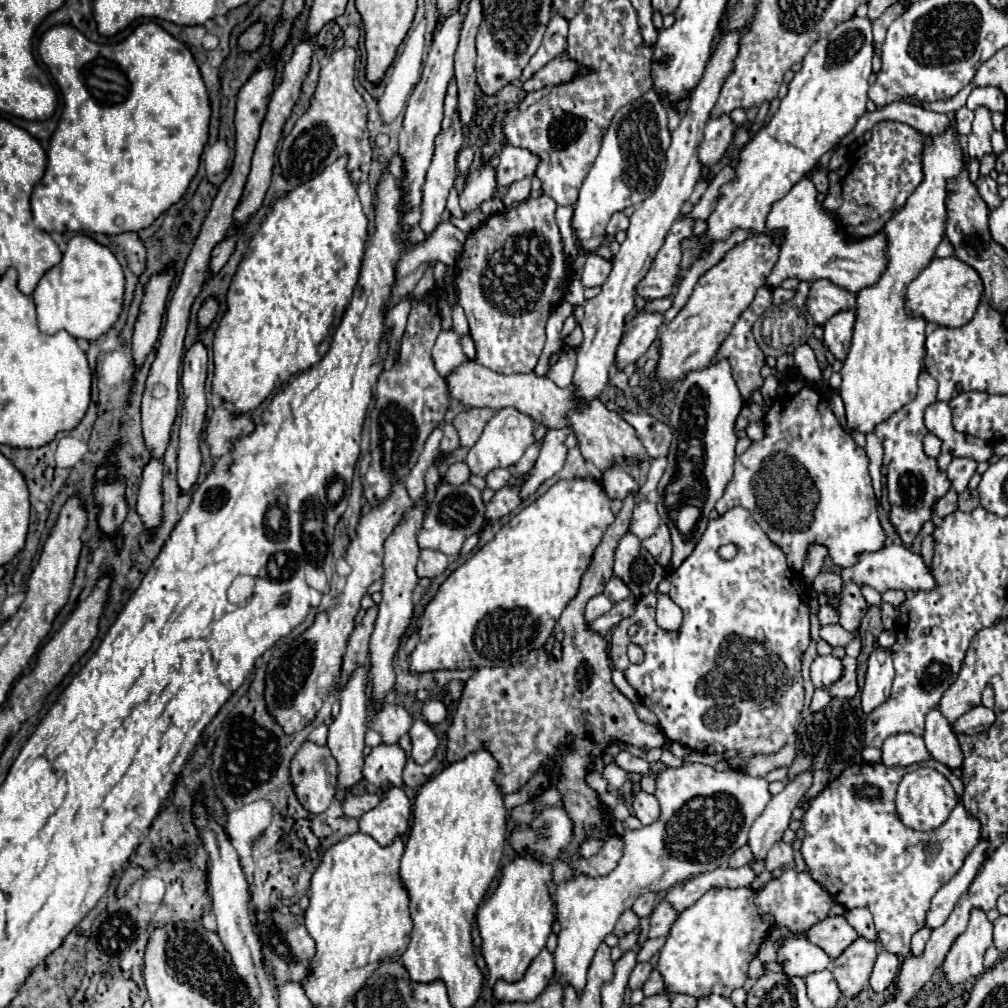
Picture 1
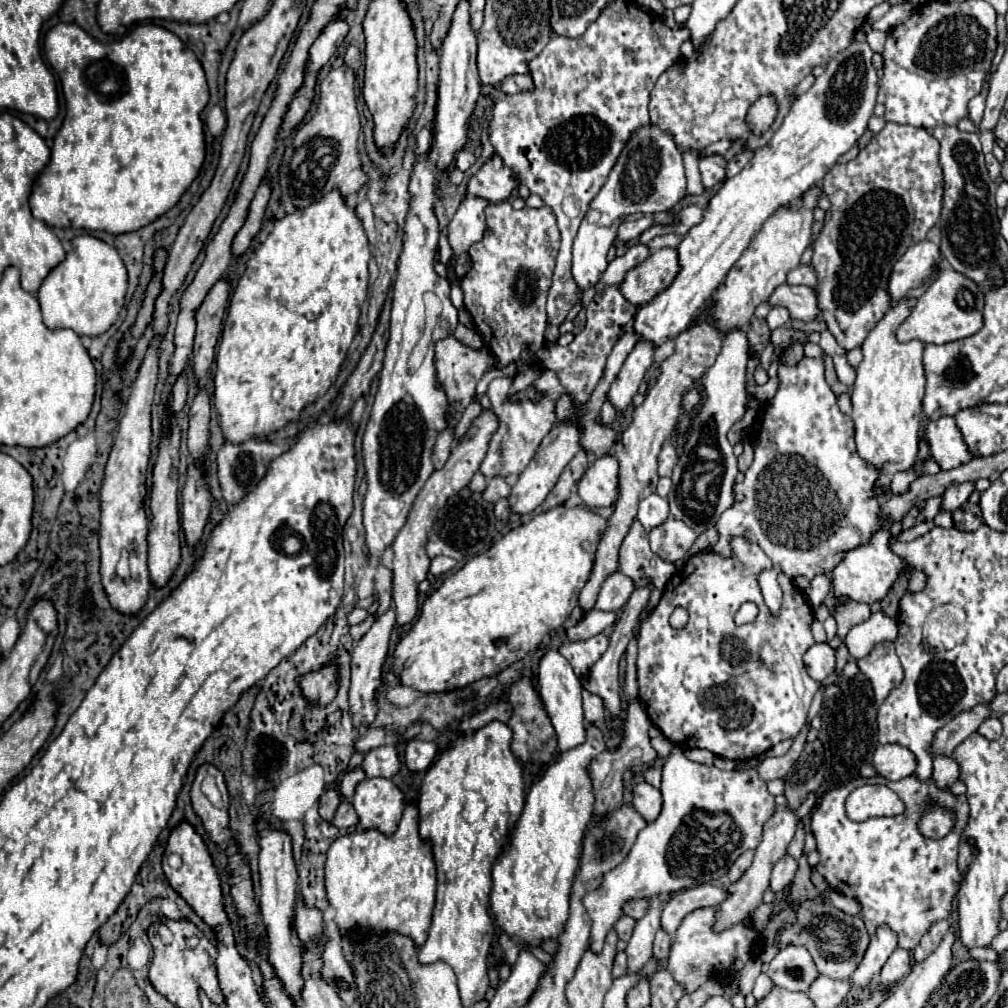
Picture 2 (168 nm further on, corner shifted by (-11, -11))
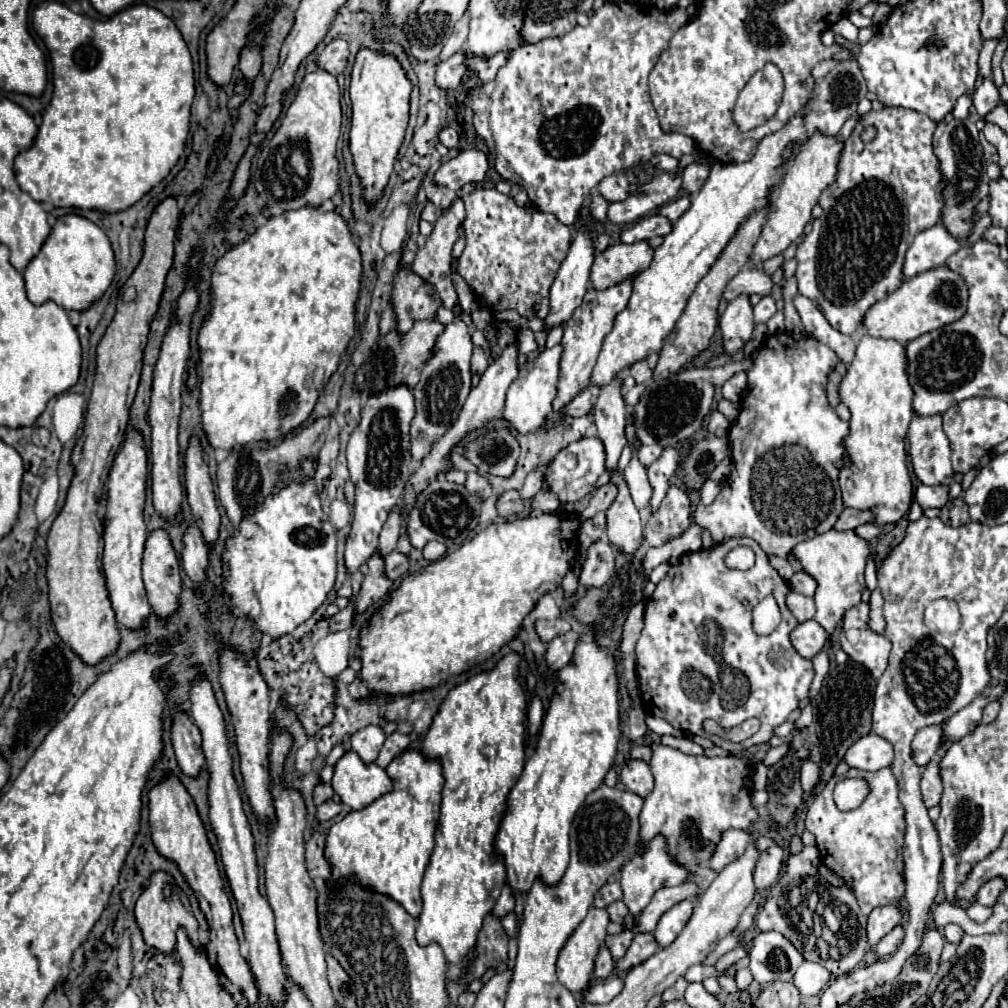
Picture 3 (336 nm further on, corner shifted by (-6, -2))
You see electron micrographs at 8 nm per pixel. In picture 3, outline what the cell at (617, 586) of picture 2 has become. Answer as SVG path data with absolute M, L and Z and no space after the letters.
M597 540L589 546L581 568L581 584L601 588L615 576L615 548L607 540Z

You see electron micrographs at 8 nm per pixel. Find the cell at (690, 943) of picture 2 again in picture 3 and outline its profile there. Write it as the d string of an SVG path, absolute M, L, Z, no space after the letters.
M681 900L673 908L669 908L657 922L657 928L653 930L653 936L659 946L669 946L673 938L685 928L685 922L689 920L689 914L693 912L693 900Z

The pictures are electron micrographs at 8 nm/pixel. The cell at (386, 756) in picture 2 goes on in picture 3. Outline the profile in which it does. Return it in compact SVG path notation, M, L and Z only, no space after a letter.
M365 726L351 736L351 750L355 750L363 762L375 762L383 742L385 734L379 726Z

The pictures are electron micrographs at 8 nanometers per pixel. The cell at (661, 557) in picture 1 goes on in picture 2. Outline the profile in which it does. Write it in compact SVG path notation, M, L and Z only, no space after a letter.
M668 519L666 523L662 523L662 527L650 531L652 551L668 563L676 563L684 559L684 555L688 553L694 541L696 541L696 533L690 531L686 523L678 523L676 519Z

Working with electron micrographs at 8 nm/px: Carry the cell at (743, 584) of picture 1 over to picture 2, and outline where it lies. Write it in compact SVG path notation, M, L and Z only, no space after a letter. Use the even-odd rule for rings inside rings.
M738 535L730 541L730 547L734 551L734 557L730 559L724 559L720 557L718 553L714 551L702 551L702 553L696 553L692 555L686 565L682 567L682 571L678 571L670 583L666 583L664 587L664 593L662 593L662 599L660 603L650 611L648 619L642 623L642 629L640 629L640 637L638 637L638 659L636 659L636 681L638 681L638 697L640 701L644 701L644 707L646 707L646 713L650 717L650 721L666 735L666 739L670 739L676 747L680 749L708 749L712 751L716 757L724 757L724 759L732 759L732 761L744 761L744 759L752 759L752 757L760 757L764 755L768 749L772 749L774 745L786 741L786 739L794 739L804 727L806 727L806 715L808 715L808 709L810 709L810 703L812 703L812 697L814 693L818 691L818 683L806 673L806 667L804 667L804 653L816 643L814 637L812 637L812 621L814 621L814 613L812 613L812 607L808 605L804 593L794 585L794 581L790 577L786 577L784 573L778 573L778 583L784 591L784 597L782 597L782 607L780 611L774 615L770 613L770 609L766 607L764 603L764 597L762 597L762 591L760 591L760 585L758 585L758 575L762 571L768 571L772 569L772 559L762 551L762 547L758 543L750 543L744 535ZM742 603L756 603L760 613L758 617L752 621L752 623L746 623L746 625L740 625L736 627L734 623L734 615L736 611L740 609ZM676 607L684 607L690 615L688 623L682 627L682 629L674 629L670 625L670 615L674 613Z

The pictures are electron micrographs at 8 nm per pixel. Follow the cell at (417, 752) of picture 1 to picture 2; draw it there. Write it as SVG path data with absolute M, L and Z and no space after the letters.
M412 739L404 753L404 763L412 771L428 771L438 757L438 745L426 739Z

